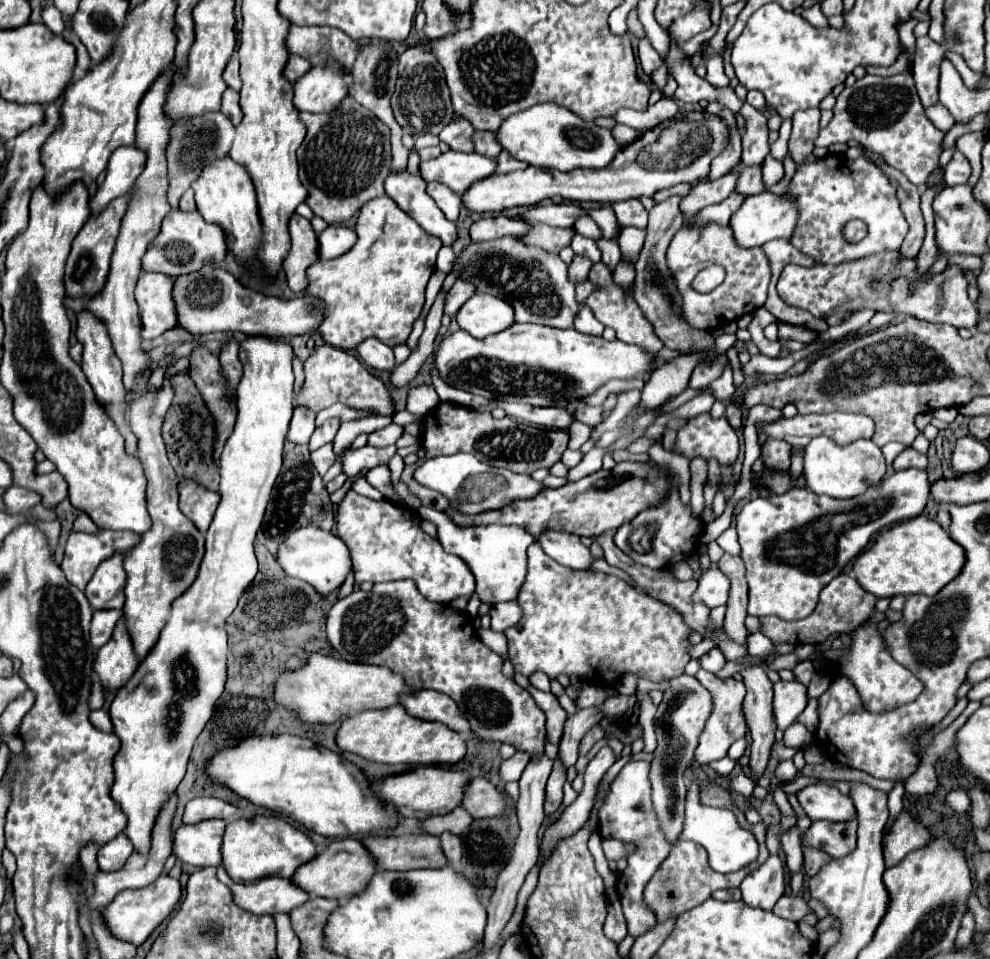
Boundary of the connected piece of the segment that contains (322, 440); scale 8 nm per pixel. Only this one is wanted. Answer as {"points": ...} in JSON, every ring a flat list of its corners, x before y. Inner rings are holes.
{"points":[[336,417,334,419,328,419,322,427,316,427,316,431,310,437,310,451,318,449,318,447,322,447,326,443,330,443,334,439,338,427,340,427,340,419,336,419]]}

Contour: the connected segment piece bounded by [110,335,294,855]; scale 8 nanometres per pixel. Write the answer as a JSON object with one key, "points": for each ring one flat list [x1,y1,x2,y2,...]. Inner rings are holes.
{"points":[[256,335,240,341,240,361,244,367,238,393,238,421,234,433,228,437,224,451,220,455,220,505,212,519,212,525,206,533,206,553,192,587,172,603,172,613,166,627,160,633,158,643,142,661,142,665,132,675,130,683,116,693,116,699,110,705,110,717,114,723,114,733,120,739,120,751,114,757,114,787,112,799,120,805,122,813,128,817,124,835,132,841,134,851,146,855,150,851,152,829,156,819,176,791,178,783,186,773,186,763,194,741,214,717,216,703,224,691,226,683,226,619,236,609,240,595,252,583,258,573,258,563,254,555,254,537,260,529,266,503,270,499,272,485,282,467,282,445,288,433,288,423,292,419,292,359,294,351,290,343,282,339,272,339,266,335]]}

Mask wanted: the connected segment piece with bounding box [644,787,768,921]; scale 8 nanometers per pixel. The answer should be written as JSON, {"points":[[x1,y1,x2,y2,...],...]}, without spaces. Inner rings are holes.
{"points":[[702,787,702,803,704,803,704,805,726,807,726,809,734,811,738,823,740,823,744,829,748,829,748,831,754,833,754,837,756,837,756,841,758,841,758,845,760,845,760,855,758,855,758,859,756,859,754,863,746,865,744,869,740,869,740,871,736,871,736,873,718,873,718,871,714,871,714,869,708,865,708,855,706,855,706,851,704,851,698,843,694,843,694,841,680,841,680,843,676,843,678,847,674,847,674,849,670,851,670,855,664,859,664,863,658,867,658,871,654,873,654,877,650,879,650,883,648,883,646,889,644,889,644,901,646,901,646,905,656,913,656,919,658,919,658,921,666,919,668,915,680,915,680,913,684,913,684,911,690,911,690,907,692,907,692,909,698,907,698,905,704,903,704,901,712,895,712,891,716,891,716,889,738,887,738,885,742,883,744,875,750,873,750,871,754,871,754,869,758,869,760,863,762,863,762,859,768,857,768,849,766,849,766,843,764,843,764,839,766,839,766,827,764,827,764,823,750,825,750,823,746,821,746,817,744,817,736,807,730,805,730,791,726,791,726,789,722,789,722,787]]}

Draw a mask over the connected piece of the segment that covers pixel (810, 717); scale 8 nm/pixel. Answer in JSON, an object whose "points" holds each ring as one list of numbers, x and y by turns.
{"points":[[810,699,808,707,806,707,804,713,798,717,798,721,804,723,810,733,814,733,816,727,818,727,818,719,820,719,820,715,818,715,818,699]]}

